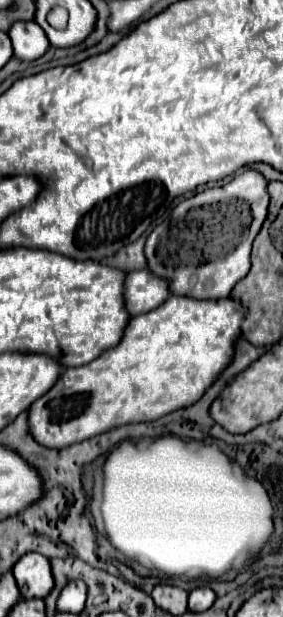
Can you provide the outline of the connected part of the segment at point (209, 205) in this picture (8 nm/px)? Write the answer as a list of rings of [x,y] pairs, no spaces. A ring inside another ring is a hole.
[[[245,171],[223,187],[181,201],[171,219],[157,225],[145,243],[147,269],[167,281],[171,295],[223,299],[249,273],[251,243],[267,217],[267,183],[257,171]],[[209,281],[209,285],[205,285]]]

